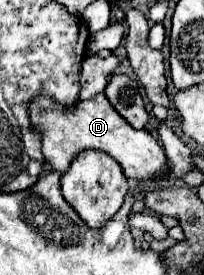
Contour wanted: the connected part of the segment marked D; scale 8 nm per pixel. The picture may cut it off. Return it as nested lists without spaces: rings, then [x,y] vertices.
[[[104,92],[68,110],[64,110],[58,102],[52,102],[50,98],[34,98],[30,106],[30,118],[32,124],[42,130],[42,152],[46,162],[62,174],[70,168],[72,160],[84,150],[106,152],[122,166],[124,176],[136,182],[148,184],[156,178],[164,180],[168,174],[168,156],[164,148],[158,144],[158,140],[150,136],[146,130],[136,130],[124,118],[120,118],[120,114],[108,102]]]

